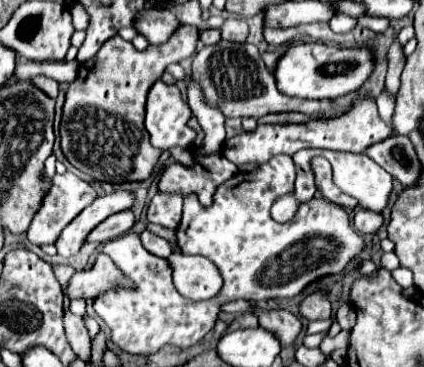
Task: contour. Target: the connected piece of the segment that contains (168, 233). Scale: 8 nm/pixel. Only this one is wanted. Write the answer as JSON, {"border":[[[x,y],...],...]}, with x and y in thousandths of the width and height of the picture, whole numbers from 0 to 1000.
{"border":[[[361,610],[361,616],[347,616],[356,632],[366,632],[366,638],[375,638],[375,643],[384,643],[384,649],[394,649],[408,668],[408,687],[425,687],[427,678],[417,659],[415,627],[406,627],[399,621],[384,621],[384,616],[375,616],[375,610]]]}

